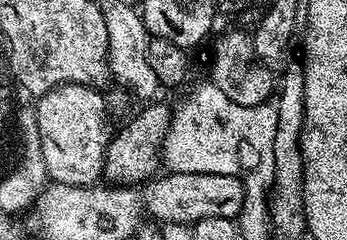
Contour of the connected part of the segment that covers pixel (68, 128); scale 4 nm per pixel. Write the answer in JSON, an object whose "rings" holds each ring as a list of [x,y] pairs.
{"rings":[[[59,85],[35,98],[36,122],[48,181],[58,185],[87,185],[101,180],[110,128],[103,92],[88,85]]]}

